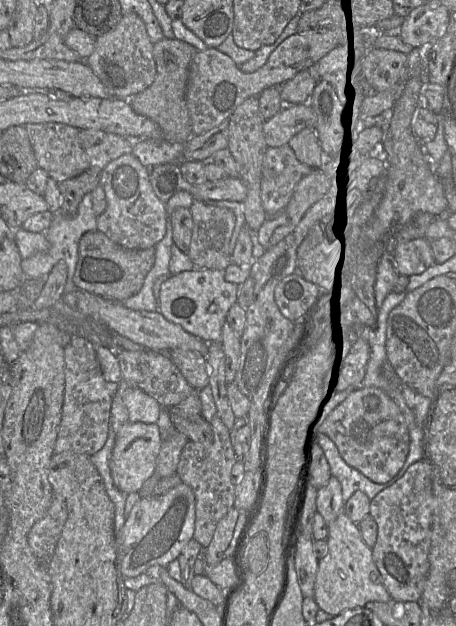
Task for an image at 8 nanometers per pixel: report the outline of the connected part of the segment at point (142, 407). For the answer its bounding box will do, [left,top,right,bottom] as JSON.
[123,386,162,423]

